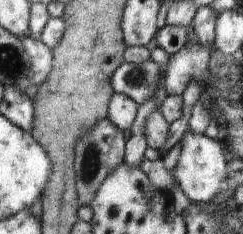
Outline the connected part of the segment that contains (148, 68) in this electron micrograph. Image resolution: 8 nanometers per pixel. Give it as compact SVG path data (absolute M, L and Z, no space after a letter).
M147 60L139 65L123 64L114 72L110 83L113 85L114 94L123 94L141 105L158 89L160 78L160 66L153 60Z

